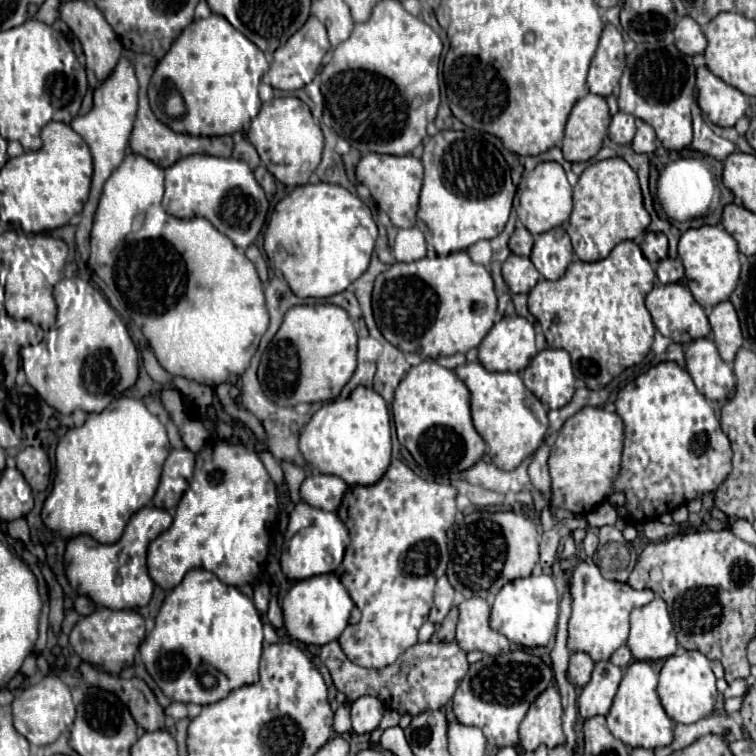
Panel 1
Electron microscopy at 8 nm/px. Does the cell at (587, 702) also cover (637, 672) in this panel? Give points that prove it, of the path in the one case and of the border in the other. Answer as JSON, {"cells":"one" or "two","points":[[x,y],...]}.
{"cells":"two","points":[[605,716],[610,712],[614,697],[618,692],[618,687],[620,686],[620,683],[622,682],[624,671]]}

